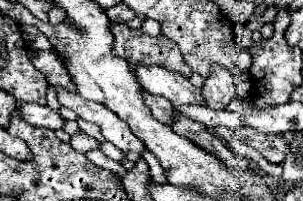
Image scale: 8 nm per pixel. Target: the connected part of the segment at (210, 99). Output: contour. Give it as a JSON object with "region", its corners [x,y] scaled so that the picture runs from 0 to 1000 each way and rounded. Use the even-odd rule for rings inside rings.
{"region":[[[700,328],[700,368],[680,388],[667,428],[667,478],[680,488],[680,527],[733,547],[779,478],[772,458],[772,368],[752,338]]]}

